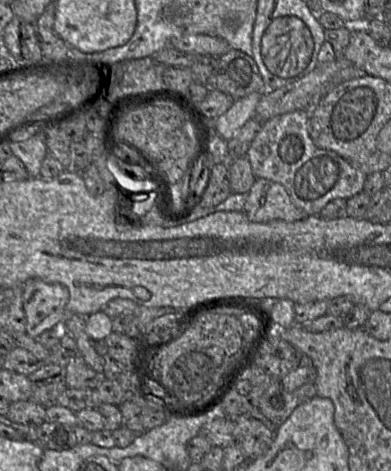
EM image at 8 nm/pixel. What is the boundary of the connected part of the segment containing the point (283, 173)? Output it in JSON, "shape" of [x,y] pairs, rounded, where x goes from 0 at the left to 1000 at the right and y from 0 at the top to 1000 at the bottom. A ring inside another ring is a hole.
{"shape":[[[754,234],[678,259],[629,333],[657,378],[719,391],[752,435],[790,459],[816,459],[847,427],[893,423],[928,406],[939,372],[859,325],[806,308],[788,278],[790,236]]]}

